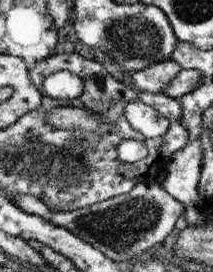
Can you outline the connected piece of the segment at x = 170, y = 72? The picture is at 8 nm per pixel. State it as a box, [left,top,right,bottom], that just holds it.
[132,59,182,93]

